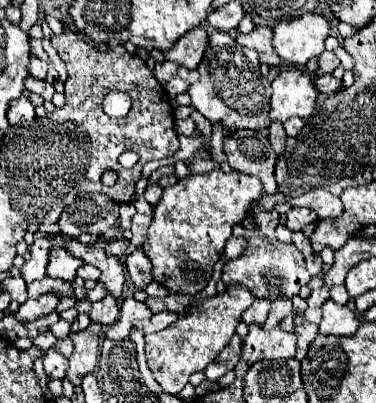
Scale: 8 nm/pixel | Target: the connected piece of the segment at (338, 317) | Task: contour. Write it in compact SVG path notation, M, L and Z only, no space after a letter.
M328 299L322 305L324 317L320 323L322 335L334 335L334 337L350 337L360 327L360 321L356 319L356 313L348 305L338 305L332 299Z

